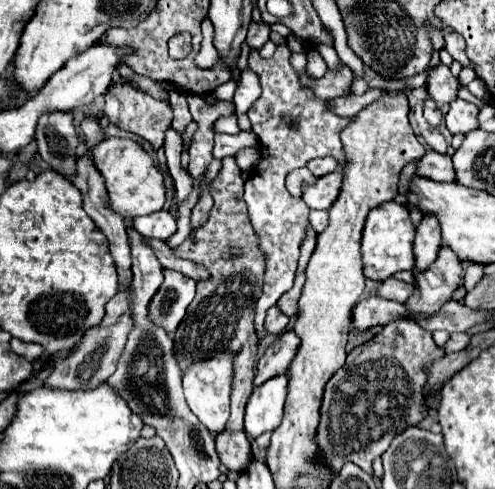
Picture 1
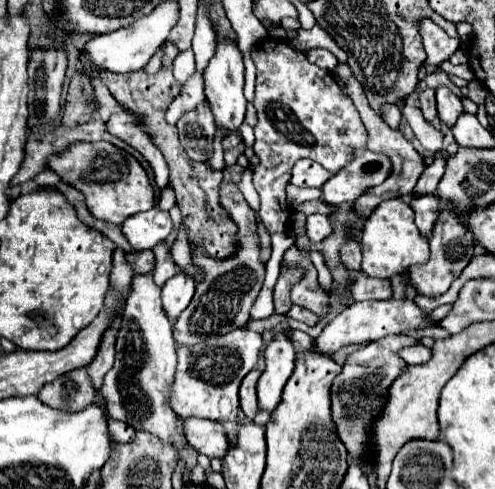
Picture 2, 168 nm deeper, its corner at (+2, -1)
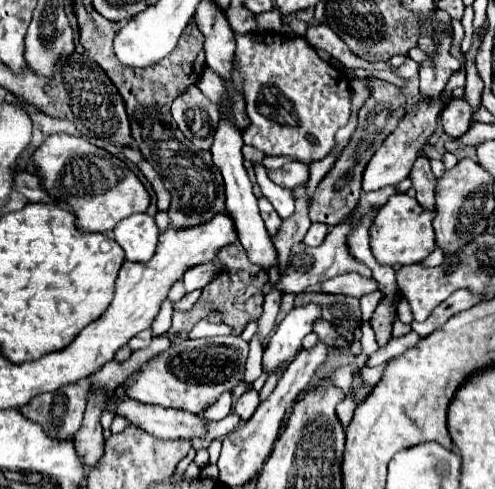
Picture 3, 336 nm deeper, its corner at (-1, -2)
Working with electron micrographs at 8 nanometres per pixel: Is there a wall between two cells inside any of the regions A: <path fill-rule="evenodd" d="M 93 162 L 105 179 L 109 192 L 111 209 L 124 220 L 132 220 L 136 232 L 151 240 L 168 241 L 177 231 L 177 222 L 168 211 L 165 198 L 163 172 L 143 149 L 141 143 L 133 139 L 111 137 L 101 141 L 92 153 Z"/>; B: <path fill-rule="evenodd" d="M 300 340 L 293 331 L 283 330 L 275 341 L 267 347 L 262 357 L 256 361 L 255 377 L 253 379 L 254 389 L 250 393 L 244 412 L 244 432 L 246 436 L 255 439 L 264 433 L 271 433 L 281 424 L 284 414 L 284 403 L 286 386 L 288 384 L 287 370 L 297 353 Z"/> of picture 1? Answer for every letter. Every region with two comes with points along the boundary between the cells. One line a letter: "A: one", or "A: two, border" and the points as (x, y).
A: two, border (165, 208), (150, 214), (137, 216), (132, 220)
B: two, border (285, 374), (273, 376), (260, 385), (254, 386)

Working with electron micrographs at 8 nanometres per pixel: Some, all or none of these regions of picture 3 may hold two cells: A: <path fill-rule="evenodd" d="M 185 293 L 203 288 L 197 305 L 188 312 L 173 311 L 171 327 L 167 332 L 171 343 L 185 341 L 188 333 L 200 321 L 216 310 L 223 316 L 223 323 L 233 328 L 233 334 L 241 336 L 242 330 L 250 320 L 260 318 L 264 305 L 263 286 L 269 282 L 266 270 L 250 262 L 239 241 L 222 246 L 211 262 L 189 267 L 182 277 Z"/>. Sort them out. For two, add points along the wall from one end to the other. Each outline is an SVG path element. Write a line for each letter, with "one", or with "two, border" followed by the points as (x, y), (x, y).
A: two, border (210, 263), (214, 263), (217, 269), (202, 287)

